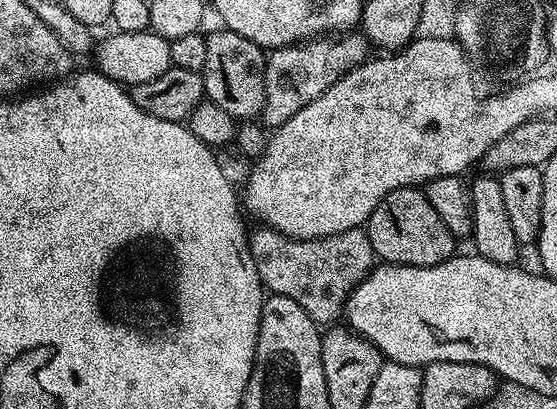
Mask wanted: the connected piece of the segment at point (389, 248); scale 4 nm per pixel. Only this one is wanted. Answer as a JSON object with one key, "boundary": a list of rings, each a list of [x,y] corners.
{"boundary":[[[418,187],[397,189],[388,195],[372,211],[364,226],[374,248],[375,258],[388,265],[438,265],[455,256],[455,237],[444,227],[444,219],[436,215],[436,207],[428,203],[425,192]]]}

